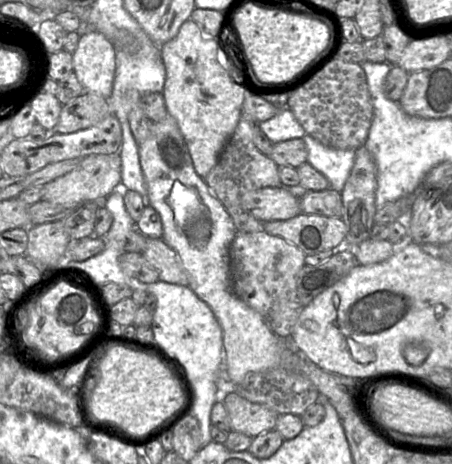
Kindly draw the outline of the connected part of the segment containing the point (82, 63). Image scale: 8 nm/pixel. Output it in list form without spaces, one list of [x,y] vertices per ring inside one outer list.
[[[92,28],[84,31],[72,54],[72,63],[84,92],[107,99],[110,97],[116,70],[116,50],[102,33]]]

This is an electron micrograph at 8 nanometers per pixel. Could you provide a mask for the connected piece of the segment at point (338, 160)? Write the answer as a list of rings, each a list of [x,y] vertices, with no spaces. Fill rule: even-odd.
[[[305,134],[302,138],[308,149],[307,162],[322,173],[330,187],[341,192],[355,161],[355,150],[335,149]]]

